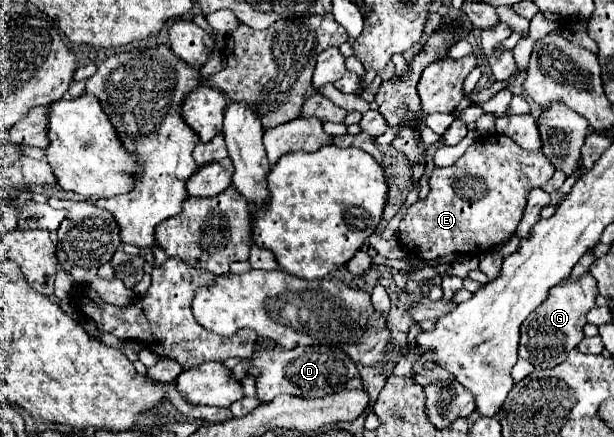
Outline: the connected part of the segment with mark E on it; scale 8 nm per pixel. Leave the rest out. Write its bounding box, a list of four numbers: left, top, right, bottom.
[399,135,555,259]

